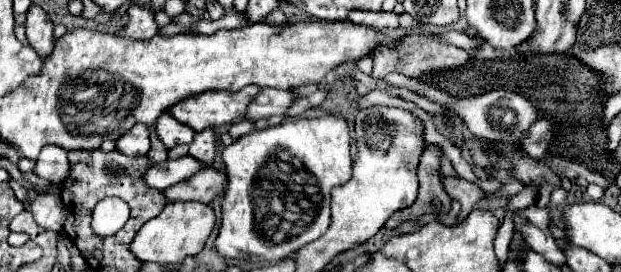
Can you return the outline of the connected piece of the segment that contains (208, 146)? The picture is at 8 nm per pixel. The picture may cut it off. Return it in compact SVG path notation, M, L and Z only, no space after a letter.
M207 128L203 132L197 132L191 146L189 156L197 158L199 162L205 162L205 166L211 166L215 160L215 132L213 128Z

